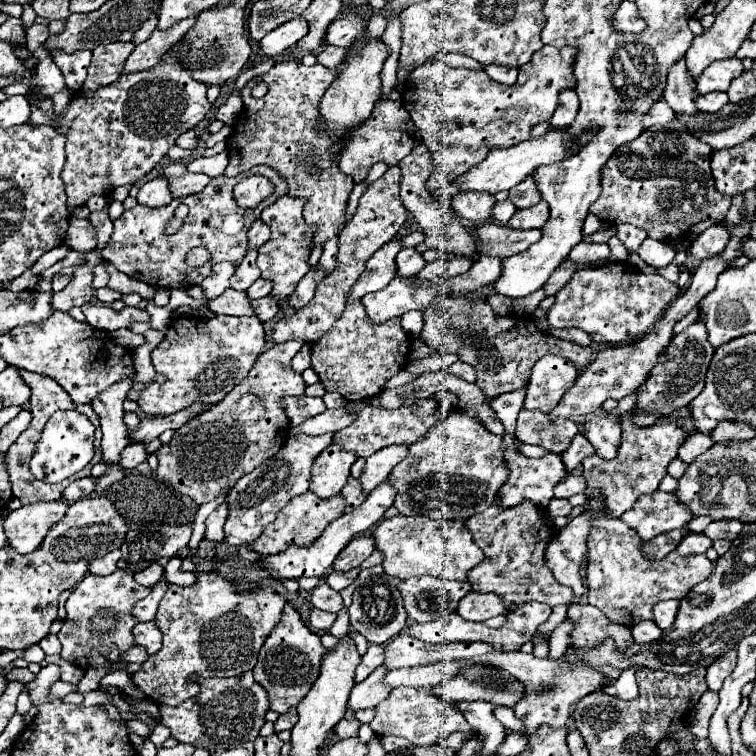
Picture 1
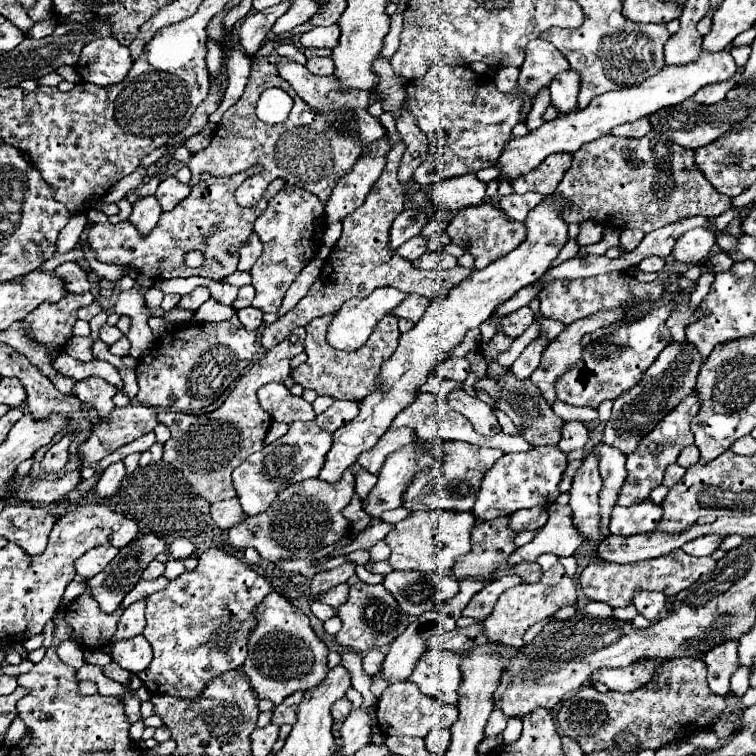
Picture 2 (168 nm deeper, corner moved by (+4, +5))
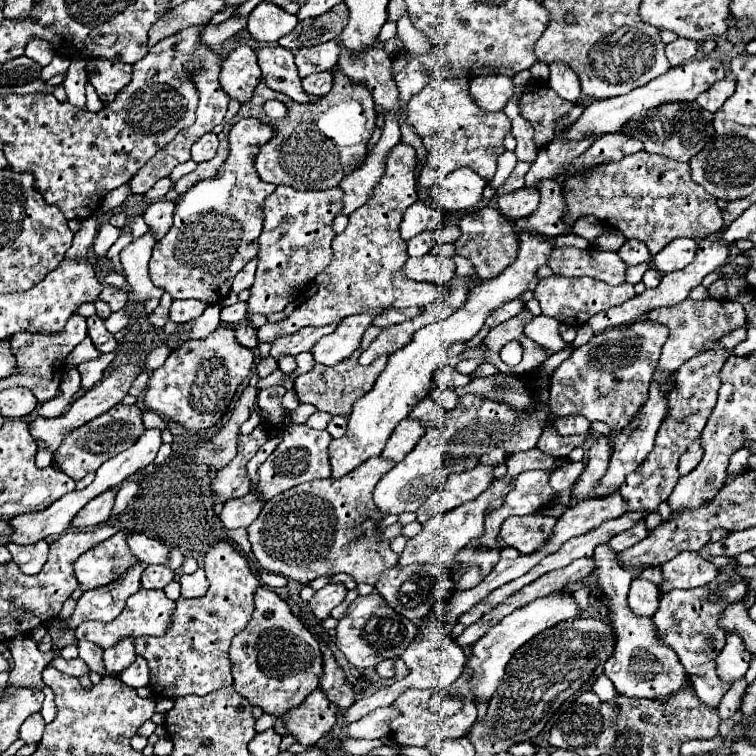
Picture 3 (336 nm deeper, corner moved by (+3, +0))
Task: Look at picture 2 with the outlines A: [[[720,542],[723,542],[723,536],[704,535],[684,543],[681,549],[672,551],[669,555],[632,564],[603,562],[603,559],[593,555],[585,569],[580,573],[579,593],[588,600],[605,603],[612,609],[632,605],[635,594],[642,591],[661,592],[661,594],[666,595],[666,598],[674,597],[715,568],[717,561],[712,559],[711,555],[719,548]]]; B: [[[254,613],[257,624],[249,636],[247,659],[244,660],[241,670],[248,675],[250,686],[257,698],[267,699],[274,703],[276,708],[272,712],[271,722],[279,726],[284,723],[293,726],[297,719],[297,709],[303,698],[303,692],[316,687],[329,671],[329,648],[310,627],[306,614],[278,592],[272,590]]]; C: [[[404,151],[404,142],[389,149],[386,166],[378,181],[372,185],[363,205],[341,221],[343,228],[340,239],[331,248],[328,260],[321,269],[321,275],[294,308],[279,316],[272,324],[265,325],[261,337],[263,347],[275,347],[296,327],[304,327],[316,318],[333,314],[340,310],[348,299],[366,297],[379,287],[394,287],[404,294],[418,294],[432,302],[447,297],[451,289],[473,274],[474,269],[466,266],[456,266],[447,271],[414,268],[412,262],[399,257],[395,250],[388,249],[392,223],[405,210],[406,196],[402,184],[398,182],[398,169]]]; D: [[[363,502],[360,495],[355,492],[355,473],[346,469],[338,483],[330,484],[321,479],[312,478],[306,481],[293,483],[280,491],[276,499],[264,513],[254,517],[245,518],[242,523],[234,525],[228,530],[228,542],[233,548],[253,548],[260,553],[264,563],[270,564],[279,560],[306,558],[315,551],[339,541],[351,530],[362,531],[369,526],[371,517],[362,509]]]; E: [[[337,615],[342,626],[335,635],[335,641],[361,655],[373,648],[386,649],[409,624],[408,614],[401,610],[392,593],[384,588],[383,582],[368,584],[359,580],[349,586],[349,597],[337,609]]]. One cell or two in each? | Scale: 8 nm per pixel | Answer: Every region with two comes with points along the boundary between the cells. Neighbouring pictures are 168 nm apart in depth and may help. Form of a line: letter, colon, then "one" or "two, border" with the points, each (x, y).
A: two, border (681, 550), (696, 556), (710, 556)
B: two, border (302, 692), (296, 690), (275, 705)
C: one
D: two, border (354, 491), (342, 510), (342, 515), (349, 522), (352, 529)
E: one

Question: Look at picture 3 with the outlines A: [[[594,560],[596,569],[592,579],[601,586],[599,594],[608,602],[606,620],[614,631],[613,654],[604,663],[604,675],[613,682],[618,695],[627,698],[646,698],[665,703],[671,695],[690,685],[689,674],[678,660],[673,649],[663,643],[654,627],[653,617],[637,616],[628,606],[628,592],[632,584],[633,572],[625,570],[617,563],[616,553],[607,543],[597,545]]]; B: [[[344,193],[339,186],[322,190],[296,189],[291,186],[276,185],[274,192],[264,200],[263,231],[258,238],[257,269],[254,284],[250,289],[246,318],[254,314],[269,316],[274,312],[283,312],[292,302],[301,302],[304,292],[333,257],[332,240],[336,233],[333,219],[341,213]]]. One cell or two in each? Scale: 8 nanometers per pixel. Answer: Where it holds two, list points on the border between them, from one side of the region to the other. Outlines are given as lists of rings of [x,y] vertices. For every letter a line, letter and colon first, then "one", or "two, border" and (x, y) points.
A: one
B: one

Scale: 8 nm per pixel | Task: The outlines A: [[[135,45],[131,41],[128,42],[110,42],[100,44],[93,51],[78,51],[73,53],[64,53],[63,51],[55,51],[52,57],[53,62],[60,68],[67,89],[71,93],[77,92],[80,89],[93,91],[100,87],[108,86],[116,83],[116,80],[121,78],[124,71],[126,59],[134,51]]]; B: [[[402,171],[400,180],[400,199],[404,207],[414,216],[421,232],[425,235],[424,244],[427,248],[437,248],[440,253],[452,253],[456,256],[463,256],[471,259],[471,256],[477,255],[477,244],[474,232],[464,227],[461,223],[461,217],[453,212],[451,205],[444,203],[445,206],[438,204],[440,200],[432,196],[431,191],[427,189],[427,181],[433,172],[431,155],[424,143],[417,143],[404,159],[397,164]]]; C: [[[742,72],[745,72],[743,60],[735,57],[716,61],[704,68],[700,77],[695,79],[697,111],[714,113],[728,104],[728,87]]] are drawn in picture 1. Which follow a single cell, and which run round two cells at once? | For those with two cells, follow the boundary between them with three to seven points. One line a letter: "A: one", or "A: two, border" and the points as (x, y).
A: two, border (92, 51), (86, 76), (81, 85), (82, 88)
B: one
C: two, border (726, 91), (707, 91), (697, 95)

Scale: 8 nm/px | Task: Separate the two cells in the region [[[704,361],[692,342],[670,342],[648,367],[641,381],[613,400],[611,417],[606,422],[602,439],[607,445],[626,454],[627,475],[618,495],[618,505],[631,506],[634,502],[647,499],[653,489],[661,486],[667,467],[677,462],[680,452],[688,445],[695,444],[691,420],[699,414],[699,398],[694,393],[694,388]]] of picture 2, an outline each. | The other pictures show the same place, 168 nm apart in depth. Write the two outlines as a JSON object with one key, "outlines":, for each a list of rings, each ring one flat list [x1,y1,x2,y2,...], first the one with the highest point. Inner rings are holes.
{"outlines":[[[670,342,648,367,641,381,613,400,611,417,603,431,604,443,616,447,624,454,631,454,636,450,640,439,654,430,656,424,660,423,672,408,676,408,681,401,694,393,704,361,692,342]],[[696,393,686,397,676,408,672,408,660,423,656,424,654,430,640,439,636,450,626,454,626,480,620,489,617,504,620,506,631,506,634,502,643,501,651,495,651,491,661,486,664,474,671,463,677,462,680,452,688,445,695,444,695,435,691,430,691,420,699,414,699,398]]]}

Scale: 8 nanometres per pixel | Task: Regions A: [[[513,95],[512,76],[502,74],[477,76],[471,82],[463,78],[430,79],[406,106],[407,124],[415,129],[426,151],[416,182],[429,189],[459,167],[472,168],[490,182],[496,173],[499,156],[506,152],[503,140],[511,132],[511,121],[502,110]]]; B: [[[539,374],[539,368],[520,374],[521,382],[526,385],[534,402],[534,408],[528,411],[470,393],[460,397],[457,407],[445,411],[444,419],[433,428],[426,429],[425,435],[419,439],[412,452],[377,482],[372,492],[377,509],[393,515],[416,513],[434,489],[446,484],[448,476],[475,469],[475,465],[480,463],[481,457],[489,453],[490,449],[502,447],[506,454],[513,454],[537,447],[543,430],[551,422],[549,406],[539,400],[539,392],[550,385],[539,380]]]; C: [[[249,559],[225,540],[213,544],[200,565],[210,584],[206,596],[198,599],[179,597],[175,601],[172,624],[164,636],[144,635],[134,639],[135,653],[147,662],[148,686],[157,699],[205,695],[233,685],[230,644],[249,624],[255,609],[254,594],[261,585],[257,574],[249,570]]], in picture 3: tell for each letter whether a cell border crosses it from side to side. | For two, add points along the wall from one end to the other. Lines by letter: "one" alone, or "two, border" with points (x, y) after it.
A: two, border (469, 82), (468, 93), (480, 107), (485, 111), (501, 111)
B: one
C: one

